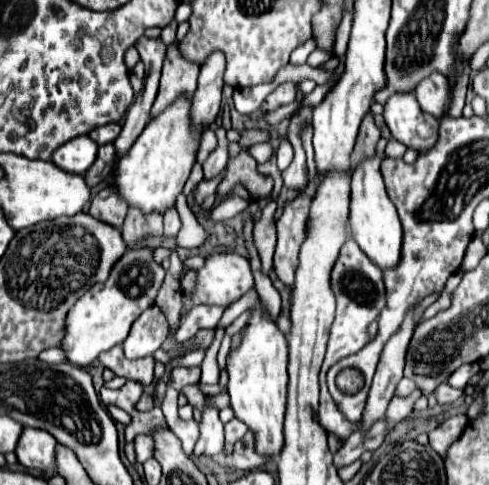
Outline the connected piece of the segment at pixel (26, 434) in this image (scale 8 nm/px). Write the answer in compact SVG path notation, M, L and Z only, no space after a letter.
M24 427L16 445L16 457L28 469L56 469L56 445L58 441L48 431Z

